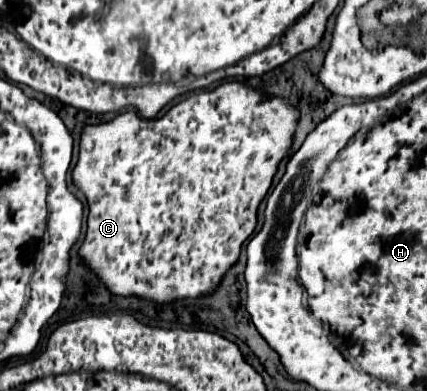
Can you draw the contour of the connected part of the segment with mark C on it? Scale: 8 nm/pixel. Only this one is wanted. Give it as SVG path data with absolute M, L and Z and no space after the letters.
M237 81L223 83L215 89L195 93L175 107L171 107L163 117L159 119L143 119L133 111L117 115L113 121L101 123L101 125L89 125L81 133L81 151L79 161L73 169L73 181L75 185L85 193L89 203L89 217L87 217L87 235L79 249L79 255L85 259L85 263L91 267L93 273L99 275L99 279L109 287L111 293L117 295L139 295L153 299L157 303L169 303L181 297L199 297L207 295L219 285L227 269L239 259L239 251L243 241L253 233L257 225L257 207L261 199L267 195L273 175L277 171L279 161L285 157L287 149L291 147L291 135L295 133L295 111L287 107L281 99L267 99L259 95L259 91L251 91L251 87L245 87Z

